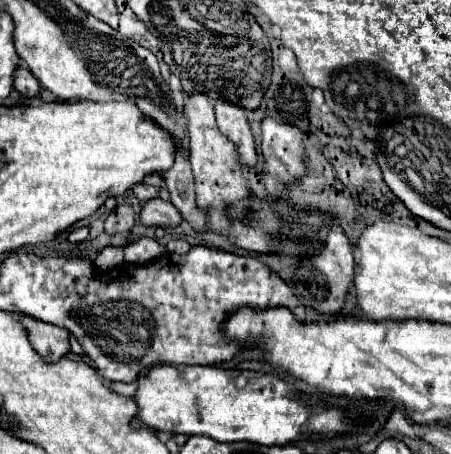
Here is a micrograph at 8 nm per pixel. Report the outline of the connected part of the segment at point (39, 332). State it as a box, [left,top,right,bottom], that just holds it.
[19,315,69,361]

